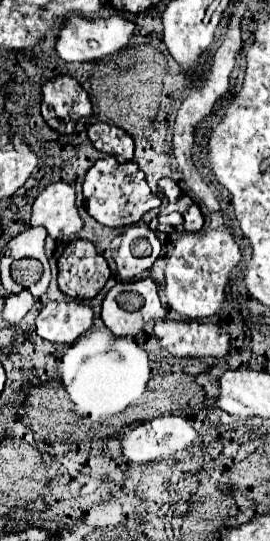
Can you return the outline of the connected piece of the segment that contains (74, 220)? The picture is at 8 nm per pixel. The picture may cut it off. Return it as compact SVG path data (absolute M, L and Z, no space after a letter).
M59 181L39 193L31 215L31 227L37 225L45 227L53 239L65 239L81 231L83 221L75 207L73 185Z

